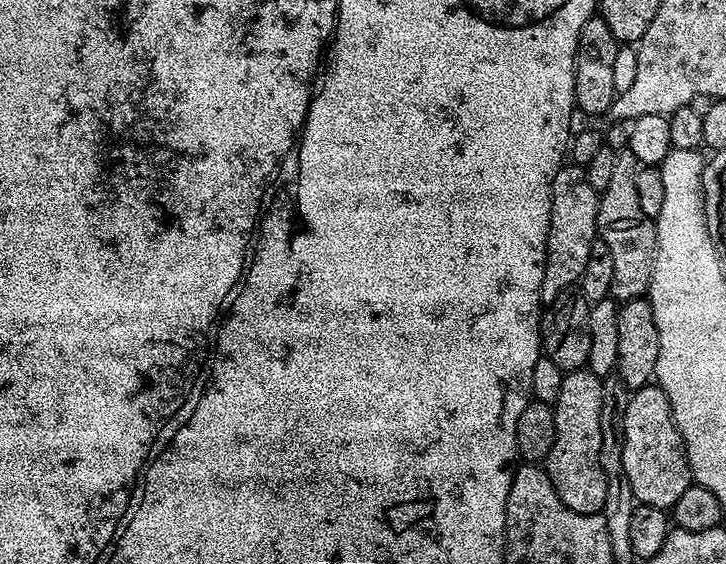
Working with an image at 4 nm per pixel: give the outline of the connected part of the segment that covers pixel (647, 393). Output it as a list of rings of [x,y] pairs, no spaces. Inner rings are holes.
[[[649,382],[637,388],[628,397],[628,405],[622,413],[624,418],[624,445],[622,466],[637,501],[650,506],[671,509],[678,498],[693,483],[688,468],[688,456],[678,426],[672,417],[672,407],[666,394],[655,383]]]

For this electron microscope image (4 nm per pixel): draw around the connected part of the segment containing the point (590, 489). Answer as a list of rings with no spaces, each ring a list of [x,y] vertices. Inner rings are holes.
[[[587,367],[567,373],[562,391],[554,405],[556,437],[546,461],[546,471],[558,498],[578,514],[595,516],[603,513],[606,502],[606,478],[602,470],[602,394],[604,380]]]

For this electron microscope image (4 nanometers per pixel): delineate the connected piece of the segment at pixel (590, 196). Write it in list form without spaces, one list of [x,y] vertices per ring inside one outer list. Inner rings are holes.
[[[568,162],[560,167],[558,174],[554,174],[548,249],[540,287],[540,298],[545,305],[552,304],[562,292],[579,285],[582,270],[586,270],[586,261],[590,258],[590,250],[598,239],[596,219],[599,205],[600,197],[594,186],[590,186],[587,171],[581,165]]]

